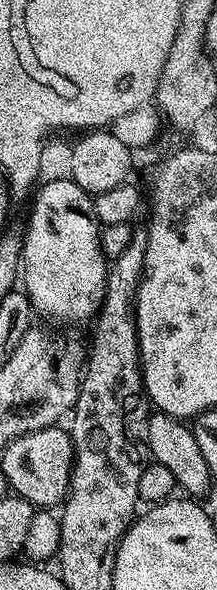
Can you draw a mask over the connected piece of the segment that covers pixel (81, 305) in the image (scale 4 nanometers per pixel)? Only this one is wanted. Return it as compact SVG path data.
M50 181L33 194L34 206L30 209L30 222L22 237L21 280L26 281L24 292L30 298L33 312L50 321L86 321L97 317L106 290L108 259L102 253L100 226L94 220L94 202L75 181Z

